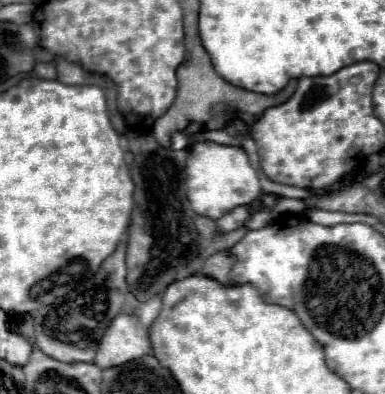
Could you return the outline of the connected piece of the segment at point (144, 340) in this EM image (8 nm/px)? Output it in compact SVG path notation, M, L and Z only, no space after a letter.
M119 314L103 334L95 358L95 366L111 368L139 360L151 354L149 332L133 314Z

